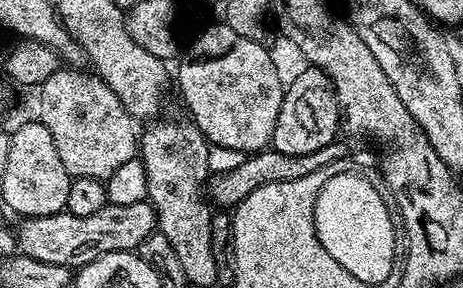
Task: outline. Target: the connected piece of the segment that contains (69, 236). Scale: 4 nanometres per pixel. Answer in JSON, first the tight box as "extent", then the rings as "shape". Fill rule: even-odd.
{"extent":[16,200,157,268],"shape":[[[145,200],[138,204],[106,205],[98,208],[91,216],[74,216],[67,212],[24,218],[16,230],[19,253],[35,262],[45,262],[48,266],[79,268],[106,256],[110,252],[132,252],[157,229],[156,211],[152,203]]]}

